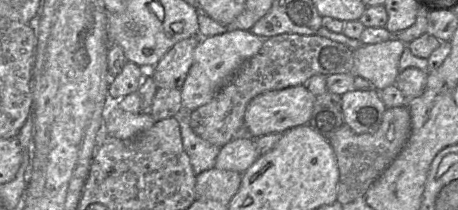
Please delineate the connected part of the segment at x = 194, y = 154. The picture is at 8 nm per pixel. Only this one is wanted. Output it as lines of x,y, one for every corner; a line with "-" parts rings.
181,108
174,115
180,127
184,151
187,153
195,175
215,166
221,147
213,145
198,135
190,127
190,115
193,111

